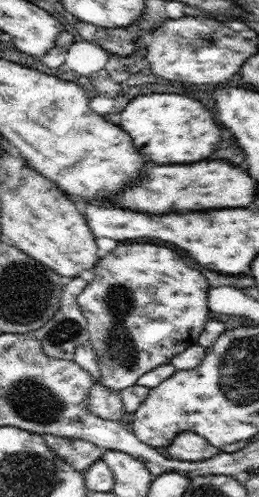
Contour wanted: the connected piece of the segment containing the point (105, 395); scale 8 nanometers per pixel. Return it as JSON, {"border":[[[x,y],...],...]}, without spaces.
{"border":[[[100,381],[92,386],[90,396],[87,399],[88,407],[93,414],[104,420],[120,421],[125,416],[126,408],[118,393],[111,392]]]}

